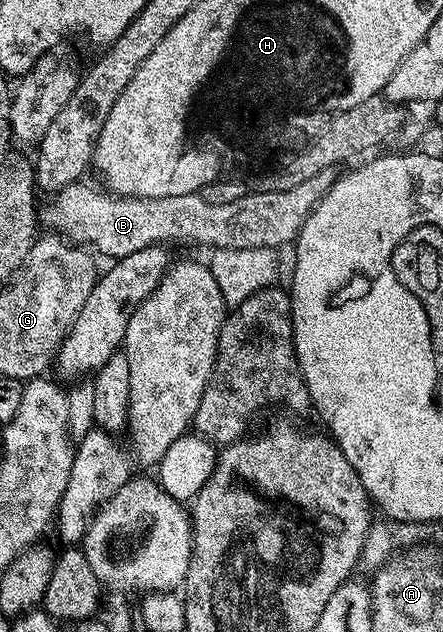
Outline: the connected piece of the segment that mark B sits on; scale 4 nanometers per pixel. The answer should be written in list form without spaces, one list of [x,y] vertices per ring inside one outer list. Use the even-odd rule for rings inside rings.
[[[329,167],[316,177],[299,179],[291,182],[283,191],[254,191],[251,190],[240,201],[232,201],[229,205],[212,205],[212,201],[204,201],[201,193],[181,195],[180,197],[136,197],[105,193],[101,195],[94,187],[85,187],[85,182],[79,181],[68,185],[57,192],[46,204],[41,204],[37,212],[38,222],[47,232],[62,236],[63,239],[75,244],[85,245],[93,249],[99,256],[107,255],[107,260],[123,259],[140,249],[148,249],[170,243],[199,243],[209,249],[260,249],[293,244],[298,238],[304,221],[314,211],[314,207],[323,197],[336,178],[335,168]]]

